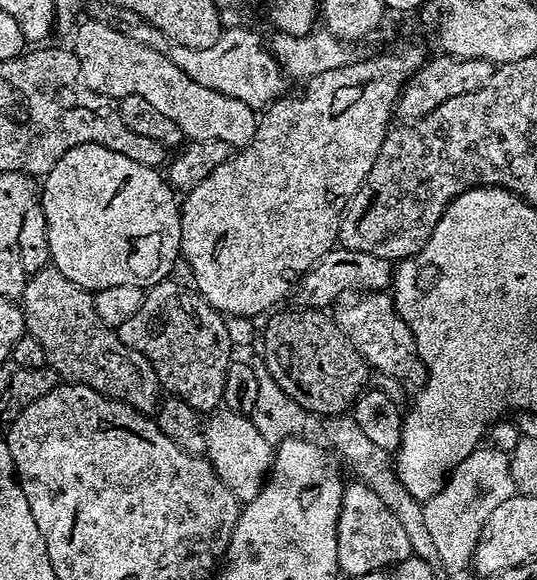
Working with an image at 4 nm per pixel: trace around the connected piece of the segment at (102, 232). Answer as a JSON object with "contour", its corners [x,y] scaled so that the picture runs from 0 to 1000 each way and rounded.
{"contour":[[[158,247],[147,253],[127,257],[104,284],[76,310],[74,316],[74,353],[82,360],[82,374],[89,374],[89,429],[93,431],[93,450],[101,462],[127,484],[149,491],[158,502],[177,503],[194,498],[209,498],[209,491],[253,491],[266,498],[289,495],[292,488],[302,488],[318,479],[324,452],[333,452],[339,429],[339,366],[328,331],[315,314],[305,307],[300,293],[261,284],[261,278],[246,278],[246,271],[231,271],[231,264],[216,264],[209,257],[194,257],[177,247]]]}

